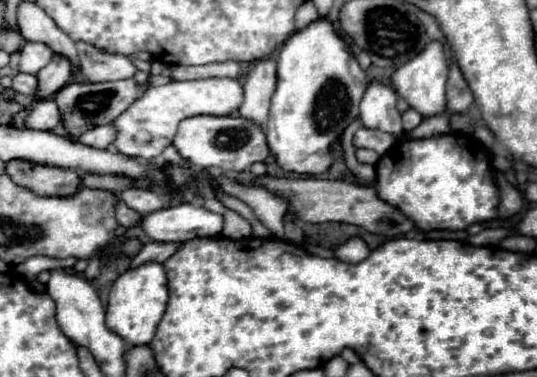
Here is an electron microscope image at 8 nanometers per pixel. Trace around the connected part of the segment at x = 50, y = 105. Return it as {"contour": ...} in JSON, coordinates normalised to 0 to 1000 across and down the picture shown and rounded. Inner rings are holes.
{"contour":[[[39,260],[32,271],[47,276],[54,286],[54,313],[50,313],[54,340],[99,345],[114,324],[114,297],[99,265],[80,265],[80,271],[61,276],[58,260]]]}

